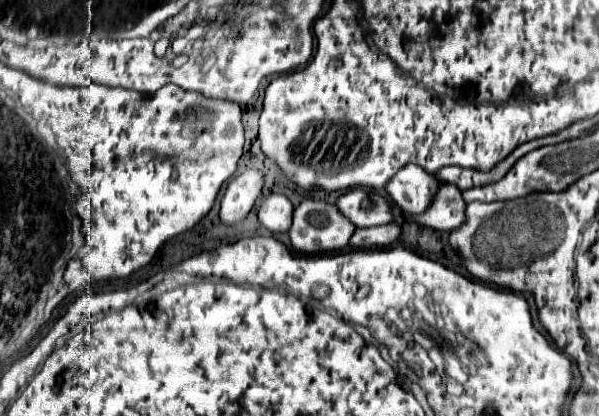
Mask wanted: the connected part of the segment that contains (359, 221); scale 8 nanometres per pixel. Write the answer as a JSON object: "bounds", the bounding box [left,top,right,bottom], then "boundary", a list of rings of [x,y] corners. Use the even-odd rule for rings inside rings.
{"bounds":[337,189,391,227],"boundary":[[[351,189],[337,199],[337,209],[355,227],[373,227],[381,223],[391,223],[391,207],[381,193],[371,193],[365,189]]]}

